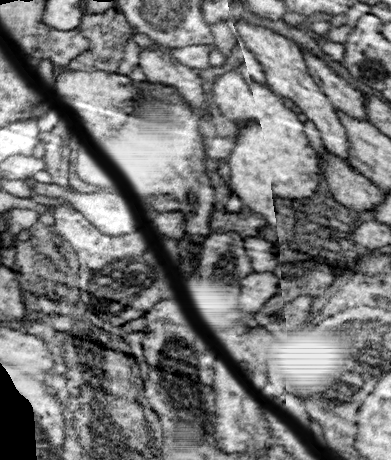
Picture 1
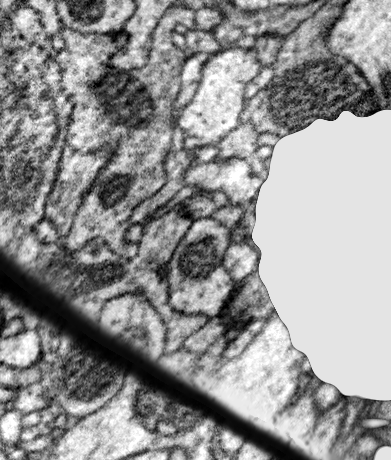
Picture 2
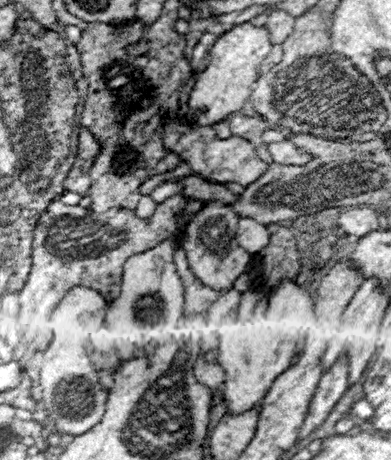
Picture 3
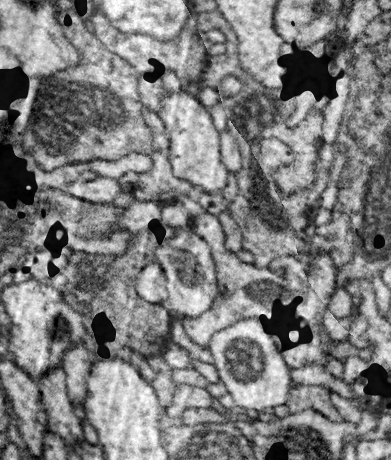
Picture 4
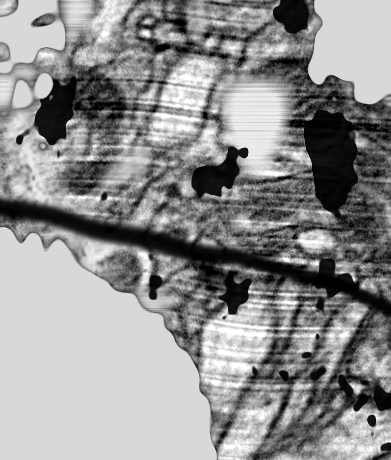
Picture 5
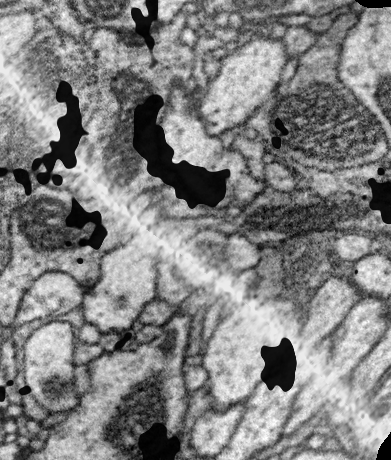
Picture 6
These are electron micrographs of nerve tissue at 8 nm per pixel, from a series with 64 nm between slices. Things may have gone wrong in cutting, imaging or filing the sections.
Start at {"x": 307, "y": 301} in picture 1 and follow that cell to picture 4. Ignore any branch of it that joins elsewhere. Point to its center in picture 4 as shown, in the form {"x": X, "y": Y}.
{"x": 103, "y": 190}

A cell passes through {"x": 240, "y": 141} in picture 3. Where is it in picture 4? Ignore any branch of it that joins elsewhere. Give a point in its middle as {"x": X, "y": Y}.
{"x": 140, "y": 217}

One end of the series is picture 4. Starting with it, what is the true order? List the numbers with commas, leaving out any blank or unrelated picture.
4, 5, 2, 3, 6, 1

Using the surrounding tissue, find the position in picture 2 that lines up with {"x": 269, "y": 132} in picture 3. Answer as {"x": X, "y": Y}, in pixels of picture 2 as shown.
{"x": 261, "y": 147}

